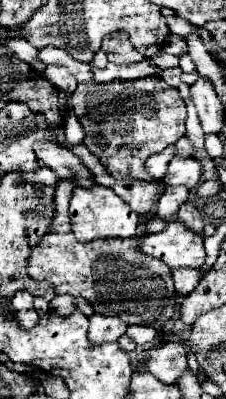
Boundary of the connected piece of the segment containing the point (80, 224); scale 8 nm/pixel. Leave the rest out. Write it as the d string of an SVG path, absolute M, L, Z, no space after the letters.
M101 185L91 187L75 187L73 199L71 199L71 225L73 233L79 241L89 243L93 239L105 239L105 237L135 237L135 229L139 225L139 215L111 189Z

